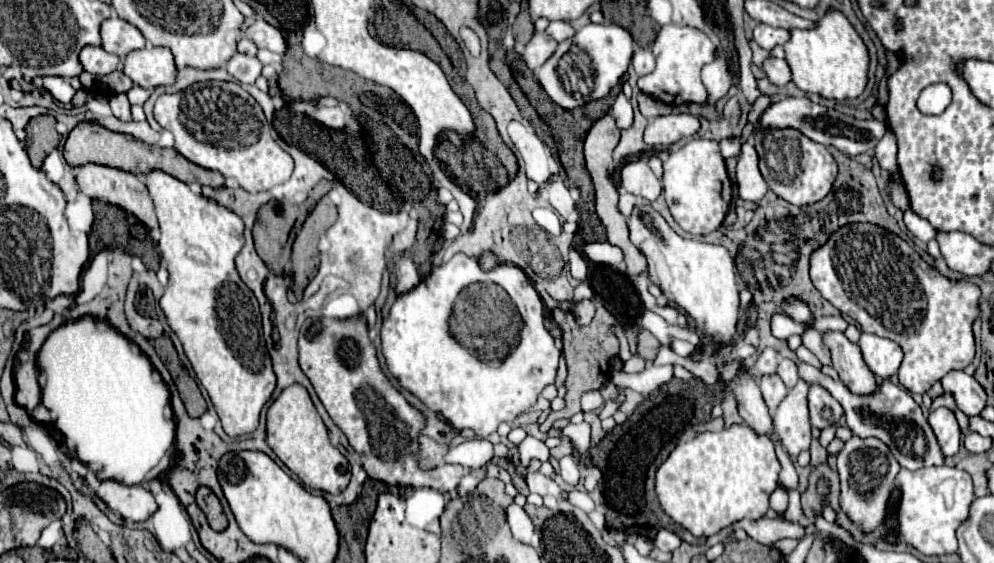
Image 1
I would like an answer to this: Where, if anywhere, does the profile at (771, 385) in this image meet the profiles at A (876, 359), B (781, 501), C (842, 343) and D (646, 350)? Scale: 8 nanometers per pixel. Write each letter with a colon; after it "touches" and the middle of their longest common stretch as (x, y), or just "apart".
A: apart
B: apart
C: apart
D: apart

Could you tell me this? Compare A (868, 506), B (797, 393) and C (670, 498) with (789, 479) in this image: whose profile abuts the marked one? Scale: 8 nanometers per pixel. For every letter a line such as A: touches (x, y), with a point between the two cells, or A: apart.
A: apart
B: touches (784, 448)
C: touches (778, 461)

